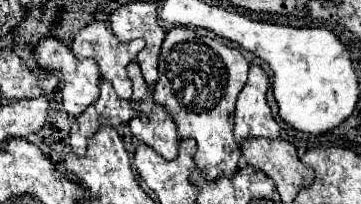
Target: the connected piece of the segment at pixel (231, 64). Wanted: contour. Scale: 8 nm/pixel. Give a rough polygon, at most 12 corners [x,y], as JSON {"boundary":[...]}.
{"boundary":[[173,27],[155,103],[169,107],[207,179],[241,151],[235,99],[249,63],[203,29]]}

